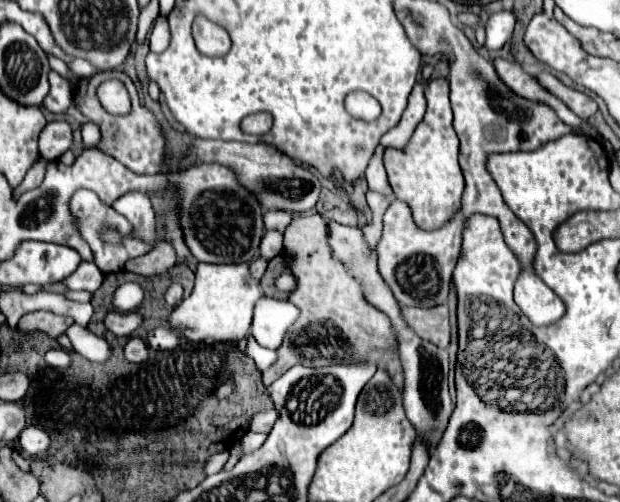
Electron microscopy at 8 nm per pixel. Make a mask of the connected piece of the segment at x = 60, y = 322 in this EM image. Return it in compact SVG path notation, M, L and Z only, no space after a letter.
M37 310L37 312L31 312L31 314L25 314L21 320L19 320L19 328L23 332L45 332L53 338L57 338L59 334L63 334L69 326L71 326L71 318L65 318L65 316L57 316L53 312L47 312L47 310Z

